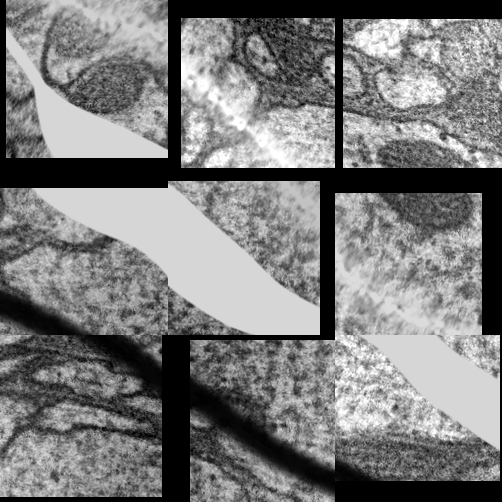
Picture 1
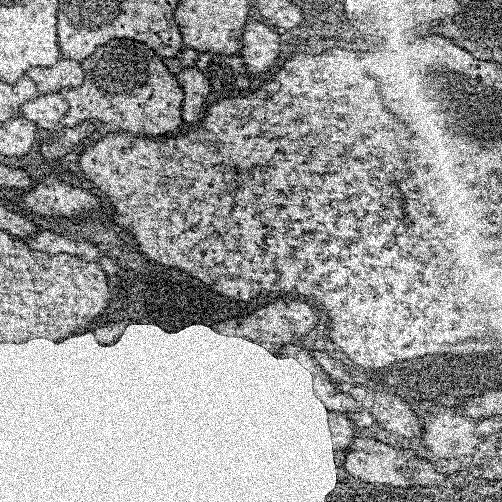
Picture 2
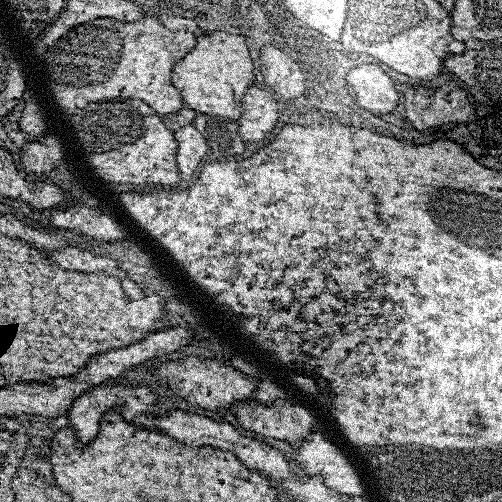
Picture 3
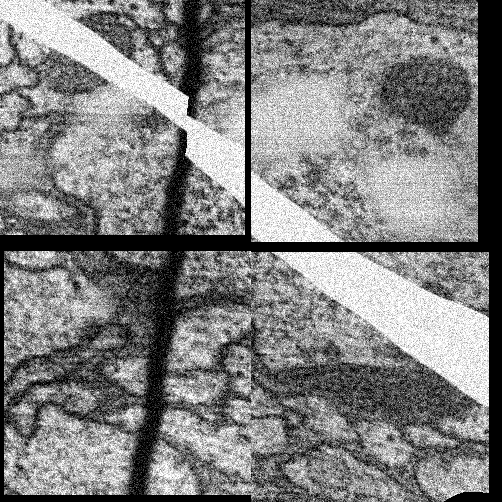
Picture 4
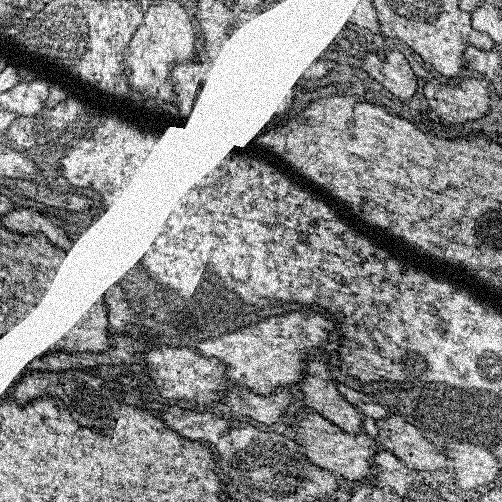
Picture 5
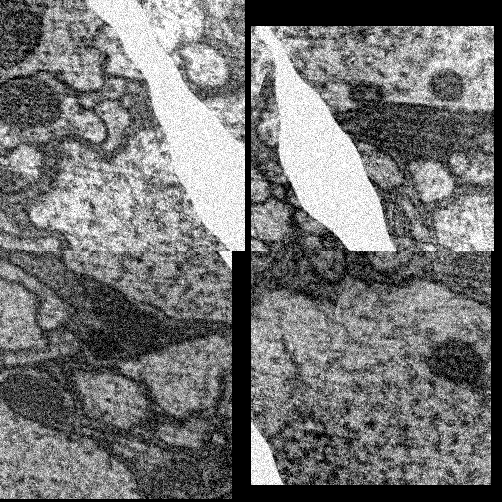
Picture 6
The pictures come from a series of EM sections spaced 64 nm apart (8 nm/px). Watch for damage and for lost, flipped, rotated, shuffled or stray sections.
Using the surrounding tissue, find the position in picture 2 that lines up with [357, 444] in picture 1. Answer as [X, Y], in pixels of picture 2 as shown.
[441, 357]

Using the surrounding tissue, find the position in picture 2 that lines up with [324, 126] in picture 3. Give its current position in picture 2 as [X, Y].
[330, 52]

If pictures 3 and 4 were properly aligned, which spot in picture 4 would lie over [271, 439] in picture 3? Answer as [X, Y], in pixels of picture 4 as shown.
[169, 402]

